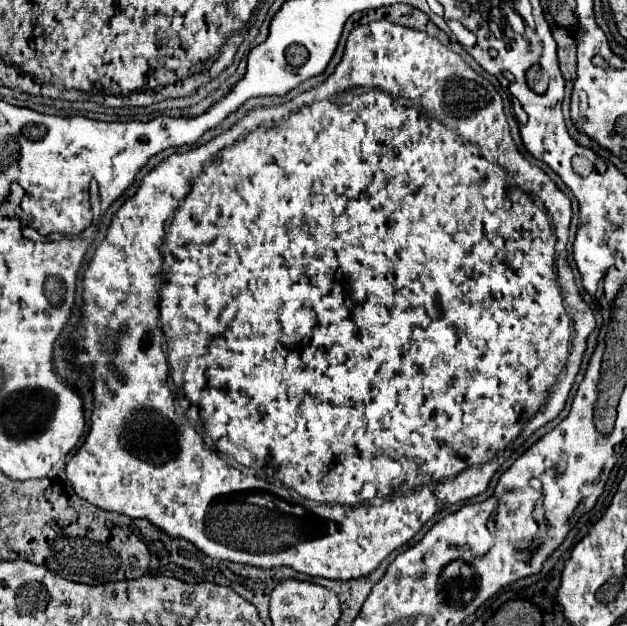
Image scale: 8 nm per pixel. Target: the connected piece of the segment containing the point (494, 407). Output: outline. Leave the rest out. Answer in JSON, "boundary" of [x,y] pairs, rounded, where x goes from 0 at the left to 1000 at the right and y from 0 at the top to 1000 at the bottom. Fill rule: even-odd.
{"boundary":[[[596,34],[596,37],[587,37],[587,40],[568,43],[568,46],[558,53],[558,59],[555,59],[545,97],[539,101],[536,113],[533,113],[510,139],[504,139],[504,142],[498,142],[494,149],[485,149],[485,152],[478,152],[478,155],[472,155],[469,161],[459,161],[459,165],[453,165],[453,168],[440,168],[440,171],[408,171],[408,174],[402,174],[383,196],[376,196],[367,209],[348,216],[344,222],[338,222],[338,225],[332,225],[332,228],[325,228],[325,232],[319,232],[319,235],[313,235],[313,238],[306,238],[306,241],[271,248],[271,251],[262,254],[246,273],[239,273],[239,276],[230,283],[230,289],[226,289],[223,299],[220,299],[220,308],[217,308],[211,318],[204,318],[204,321],[188,334],[188,340],[182,343],[182,350],[179,350],[179,356],[175,356],[175,363],[172,363],[169,382],[166,382],[166,385],[159,388],[159,395],[153,398],[153,404],[150,404],[150,411],[147,411],[147,417],[144,417],[137,436],[134,436],[134,506],[131,506],[131,519],[128,519],[128,526],[124,526],[128,548],[131,548],[134,561],[128,558],[128,564],[124,564],[115,577],[124,580],[124,583],[137,583],[137,586],[147,589],[147,599],[150,599],[150,647],[153,647],[153,653],[147,657],[147,679],[144,679],[144,692],[140,692],[134,711],[131,711],[131,714],[124,717],[124,724],[105,740],[105,759],[108,759],[108,765],[112,765],[115,778],[118,778],[118,784],[121,784],[131,797],[150,804],[153,810],[159,810],[159,813],[166,813],[166,816],[195,819],[195,823],[204,823],[204,826],[214,826],[214,829],[236,829],[239,835],[246,835],[252,845],[258,845],[258,848],[268,851],[271,858],[300,861],[300,864],[309,867],[322,883],[329,883],[332,890],[341,890],[341,893],[364,893],[364,896],[376,896],[376,899],[396,899],[396,903],[408,903],[408,906],[418,906],[418,909],[434,909],[434,906],[459,903],[459,906],[466,906],[466,909],[472,909],[472,912],[478,912],[478,915],[488,915],[488,919],[520,922],[520,925],[545,925],[545,928],[571,925],[571,922],[581,922],[581,919],[593,915],[593,912],[609,899],[609,893],[612,893],[616,887],[622,887],[628,877],[635,877],[635,874],[641,874],[644,867],[651,867],[651,864],[670,848],[670,842],[673,842],[705,807],[730,804],[730,800],[740,800],[740,797],[750,797],[750,794],[759,794],[759,791],[772,788],[775,778],[778,778],[778,768],[785,765],[785,759],[788,759],[791,749],[797,746],[797,730],[791,730],[791,736],[781,736],[781,733],[785,733],[794,720],[804,720],[804,714],[807,714],[829,688],[833,688],[829,700],[839,701],[847,696],[855,685],[861,685],[864,679],[871,679],[874,673],[880,673],[880,669],[900,653],[900,644],[903,644],[903,637],[906,637],[906,625],[912,621],[912,612],[915,612],[919,596],[922,596],[925,580],[928,580],[928,564],[931,564],[931,558],[935,558],[935,538],[938,538],[938,535],[944,532],[944,526],[951,522],[944,494],[941,494],[941,490],[931,484],[931,478],[925,474],[922,458],[919,458],[919,452],[915,452],[912,430],[909,430],[909,423],[906,423],[906,417],[903,417],[903,388],[906,388],[909,350],[912,350],[909,318],[887,299],[887,292],[884,292],[861,267],[855,267],[852,260],[845,260],[842,254],[836,254],[836,248],[826,241],[823,228],[817,225],[813,206],[810,206],[810,193],[807,193],[807,184],[804,184],[801,158],[797,158],[794,149],[788,149],[788,136],[785,136],[778,126],[766,123],[734,88],[721,85],[721,81],[711,78],[699,62],[683,59],[683,56],[673,53],[673,50],[651,46],[651,43],[635,43],[635,40],[619,37],[619,34]],[[561,139],[590,139],[590,142],[606,142],[606,145],[587,145],[587,149],[574,149],[574,152],[552,149],[552,145],[561,142]],[[622,152],[625,152],[625,155],[644,155],[644,158],[667,158],[667,161],[673,165],[673,171],[679,174],[679,181],[686,181],[686,187],[679,187],[679,181],[673,181],[673,177],[663,177],[660,171],[648,171],[641,161],[625,158]],[[443,187],[456,187],[456,190],[450,190],[450,193],[440,196],[437,203],[415,203],[415,206],[411,206],[411,200],[437,196],[437,193],[443,193]],[[810,276],[826,280],[826,299],[829,299],[829,302],[826,302],[823,296],[813,296],[813,280],[810,280]],[[848,318],[874,337],[874,343],[877,343],[877,350],[880,350],[880,359],[884,359],[884,375],[887,375],[887,379],[880,375],[880,363],[877,363],[874,343],[871,343]],[[884,388],[887,388],[890,455],[887,455],[887,439],[884,439]],[[254,438],[258,439],[258,452],[252,463],[249,458],[249,442]],[[896,474],[900,474],[900,481],[903,481],[903,487],[906,487],[906,494],[909,494],[909,506],[903,503]],[[909,510],[912,510],[915,538],[912,538],[912,554],[909,554],[909,570],[906,570],[906,548],[909,548],[909,535],[912,535],[912,529],[909,529]],[[270,602],[278,610],[278,621],[268,615]],[[306,647],[316,650],[316,663],[319,663],[319,674],[324,682],[317,688],[327,688],[327,695],[338,698],[341,717],[325,708],[325,692],[319,695],[321,692],[313,688],[290,663],[281,660],[281,655],[285,655],[285,652],[293,655]],[[351,725],[370,727],[370,730],[380,736],[380,741],[388,744],[388,751],[380,752],[380,749],[367,746],[360,736],[354,736]],[[421,765],[443,765],[443,768],[450,768],[456,778],[469,781],[472,788],[463,788],[463,781],[456,781],[456,778],[450,778],[450,775],[427,772],[427,768],[421,768]],[[683,772],[699,772],[699,775],[692,778],[692,784],[638,788],[638,784],[644,784],[644,781],[660,781],[660,778],[683,775]],[[625,788],[635,788],[635,794],[622,794],[622,800],[612,800],[612,804],[603,807],[603,810],[596,810],[596,807],[568,807],[568,804],[574,804],[574,800],[581,800],[581,797],[619,794],[619,791],[625,791]],[[440,791],[443,791],[447,797],[459,800],[463,807],[472,804],[472,807],[482,807],[482,810],[488,810],[488,813],[440,810]],[[504,800],[510,800],[510,804],[568,807],[568,810],[549,813],[549,810],[533,810],[533,807],[507,807]]]}

